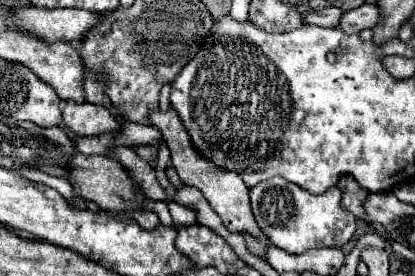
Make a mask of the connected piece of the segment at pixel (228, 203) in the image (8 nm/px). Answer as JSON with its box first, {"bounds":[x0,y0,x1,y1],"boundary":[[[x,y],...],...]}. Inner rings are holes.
{"bounds":[148,111,264,237],"boundary":[[[152,111],[152,115],[148,115],[148,119],[152,121],[154,127],[160,129],[168,149],[170,149],[170,159],[172,159],[172,165],[178,173],[178,177],[182,179],[184,185],[192,185],[196,189],[200,189],[206,197],[206,201],[210,203],[210,207],[218,213],[218,217],[222,219],[224,227],[232,233],[240,233],[240,231],[248,231],[256,237],[264,237],[262,231],[258,229],[256,221],[254,221],[254,215],[250,211],[250,199],[248,199],[248,187],[244,185],[244,181],[240,179],[240,175],[236,173],[230,173],[222,167],[216,167],[208,157],[200,157],[198,151],[194,151],[192,147],[192,139],[186,131],[186,127],[182,127],[182,119],[180,115],[176,115],[176,111]]]}

